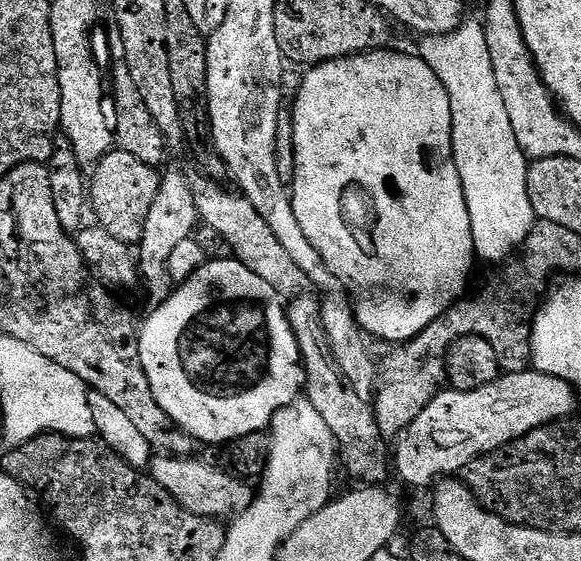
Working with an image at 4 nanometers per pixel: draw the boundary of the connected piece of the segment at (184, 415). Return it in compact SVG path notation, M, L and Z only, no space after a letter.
M232 256L206 261L168 295L170 298L146 320L145 327L140 327L137 347L151 392L169 421L190 439L228 444L248 434L262 433L273 417L298 401L304 391L305 369L288 313L282 305L265 307L257 299L253 285L258 282Z

